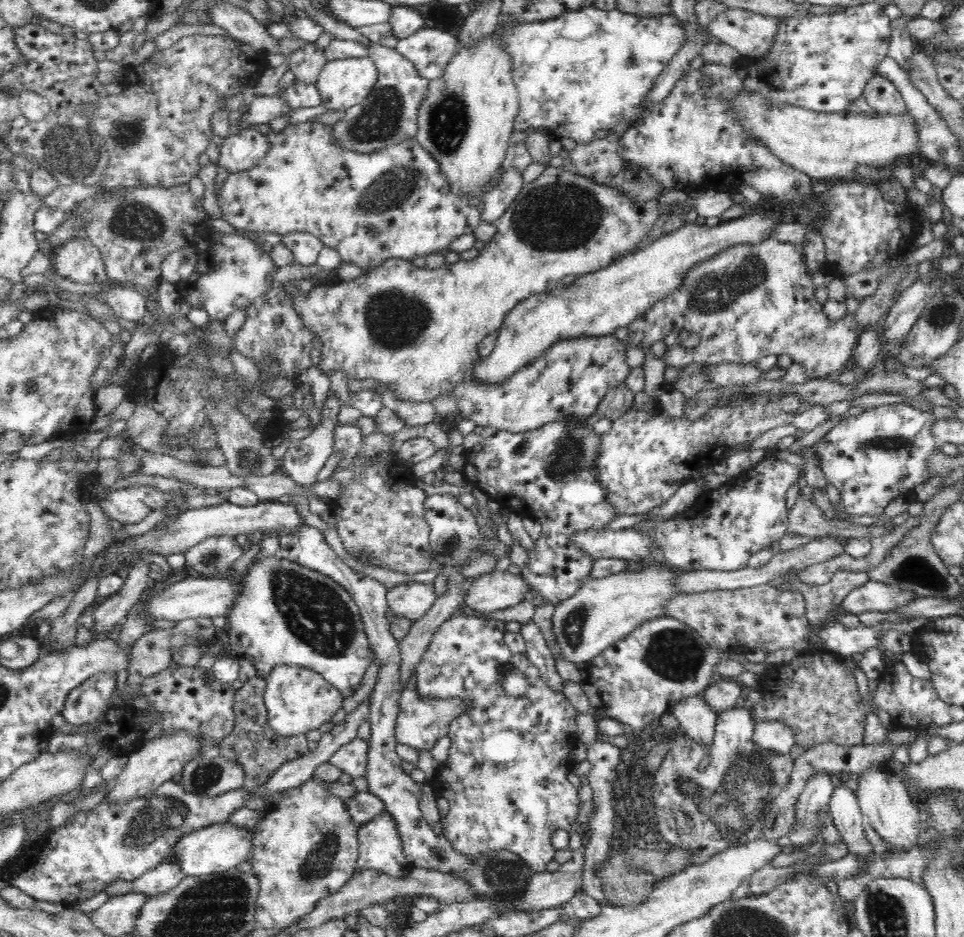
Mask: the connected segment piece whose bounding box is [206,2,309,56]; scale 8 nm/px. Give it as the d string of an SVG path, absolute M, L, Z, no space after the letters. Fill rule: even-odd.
M224 2L216 8L212 8L210 16L212 24L226 30L228 34L239 42L249 44L254 51L288 56L308 44L308 40L286 36L285 38L274 38L266 31L267 26L259 23L256 18L248 12L236 9Z

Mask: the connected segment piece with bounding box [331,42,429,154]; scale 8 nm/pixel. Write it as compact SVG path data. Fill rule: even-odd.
M370 42L369 56L378 68L378 80L374 90L366 96L362 104L352 106L343 111L342 116L331 126L331 139L334 146L342 150L351 150L358 154L372 154L380 148L388 148L404 141L414 141L418 134L418 108L429 94L429 80L422 78L415 70L414 64L402 57L396 50L386 46L378 46Z

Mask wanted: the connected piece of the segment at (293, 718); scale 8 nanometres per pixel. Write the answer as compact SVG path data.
M276 665L268 678L264 700L267 706L270 725L284 736L305 734L307 739L319 740L317 730L322 724L332 720L338 709L342 708L343 696L320 673L306 666Z

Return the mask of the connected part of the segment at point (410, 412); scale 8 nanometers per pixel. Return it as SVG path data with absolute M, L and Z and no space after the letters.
M378 386L375 392L382 397L382 405L385 408L394 410L397 416L404 420L405 427L428 425L439 418L434 410L434 406L430 402L402 402L382 386Z

